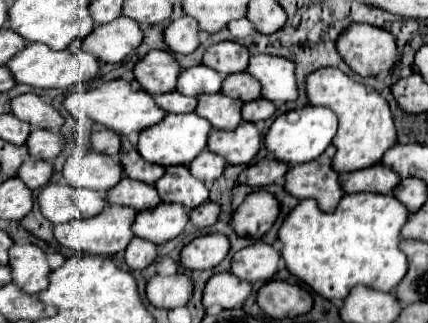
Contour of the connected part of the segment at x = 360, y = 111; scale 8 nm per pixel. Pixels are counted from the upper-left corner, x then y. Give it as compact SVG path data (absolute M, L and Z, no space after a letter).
M322 67L312 75L308 75L306 93L308 93L310 105L330 107L338 115L338 133L332 141L336 145L334 169L338 169L338 173L358 171L358 169L378 165L382 161L382 155L398 143L388 101L376 89L356 83L340 69Z

